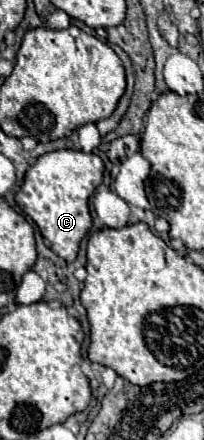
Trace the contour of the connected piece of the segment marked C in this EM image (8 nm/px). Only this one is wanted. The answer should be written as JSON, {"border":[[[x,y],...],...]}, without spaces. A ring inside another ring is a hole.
{"border":[[[56,150],[40,156],[24,176],[24,184],[16,192],[18,206],[36,222],[50,248],[64,260],[72,262],[78,256],[82,238],[92,226],[88,200],[102,184],[104,162],[96,154],[80,150]]]}

